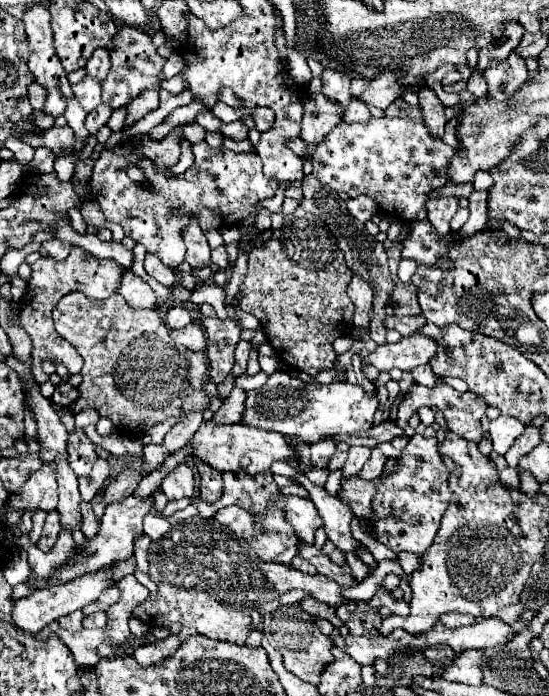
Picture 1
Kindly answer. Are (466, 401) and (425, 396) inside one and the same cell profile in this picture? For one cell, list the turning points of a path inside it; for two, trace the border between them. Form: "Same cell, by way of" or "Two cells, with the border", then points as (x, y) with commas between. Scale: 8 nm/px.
Same cell, by way of (458, 403), (438, 397)

